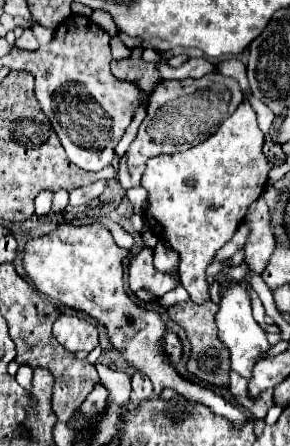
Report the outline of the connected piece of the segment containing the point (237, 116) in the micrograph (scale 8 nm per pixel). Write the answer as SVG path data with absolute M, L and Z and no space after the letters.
M244 99L238 105L238 109L216 129L216 133L200 145L172 155L158 155L146 163L146 171L140 181L142 187L148 191L148 207L144 209L144 217L150 229L180 255L180 283L194 303L210 301L206 269L210 261L216 257L216 253L232 239L248 207L262 195L266 187L268 171L272 169L272 165L268 165L262 153L262 143L264 135L258 129L256 111Z

